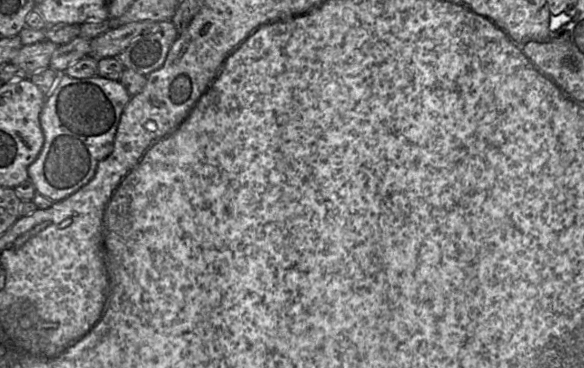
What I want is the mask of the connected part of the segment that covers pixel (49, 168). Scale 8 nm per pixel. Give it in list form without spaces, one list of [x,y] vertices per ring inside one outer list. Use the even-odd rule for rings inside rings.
[[[65,73],[59,74],[40,113],[45,136],[43,147],[27,169],[36,191],[54,202],[68,197],[88,183],[99,161],[112,153],[121,114],[131,99],[120,80],[99,75],[78,79]]]

